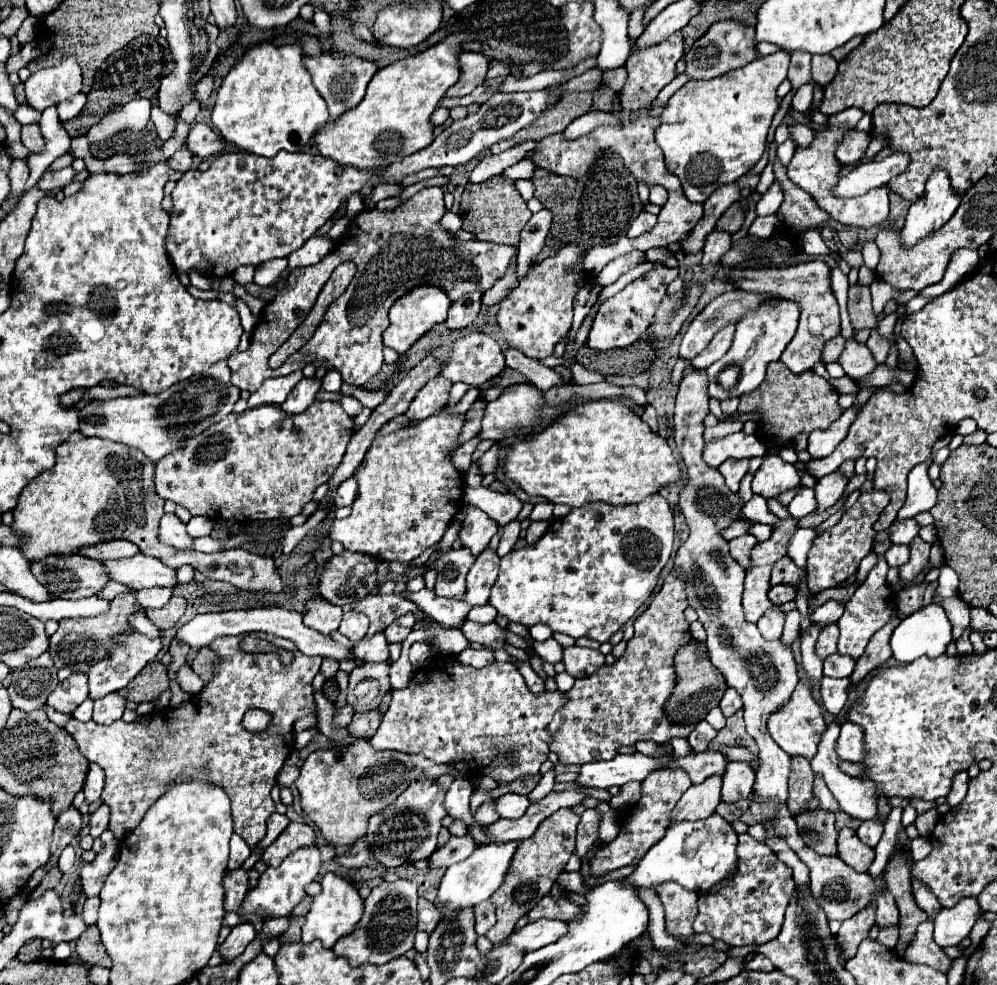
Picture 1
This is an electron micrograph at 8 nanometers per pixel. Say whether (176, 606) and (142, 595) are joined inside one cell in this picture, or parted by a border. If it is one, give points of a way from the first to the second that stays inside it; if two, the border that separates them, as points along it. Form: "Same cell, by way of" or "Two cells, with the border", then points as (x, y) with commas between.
Two cells, with the border (144, 610), (148, 610), (149, 608), (157, 609), (163, 607), (165, 606), (165, 604), (167, 604), (167, 602), (169, 602), (172, 596)

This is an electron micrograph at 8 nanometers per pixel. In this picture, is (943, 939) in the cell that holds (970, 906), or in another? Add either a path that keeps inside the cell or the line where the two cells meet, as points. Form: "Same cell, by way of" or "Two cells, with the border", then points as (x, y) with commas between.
Same cell, by way of (953, 926)

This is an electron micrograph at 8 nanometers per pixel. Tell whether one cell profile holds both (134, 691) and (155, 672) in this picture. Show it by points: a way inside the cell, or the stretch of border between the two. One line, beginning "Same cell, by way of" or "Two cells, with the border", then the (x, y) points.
Same cell, by way of (148, 687)

